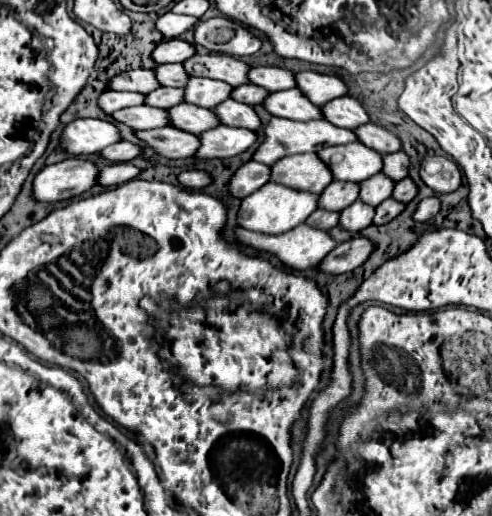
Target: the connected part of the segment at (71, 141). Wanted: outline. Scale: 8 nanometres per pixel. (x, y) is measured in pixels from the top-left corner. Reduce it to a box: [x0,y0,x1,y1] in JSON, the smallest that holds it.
[61,118,121,156]

